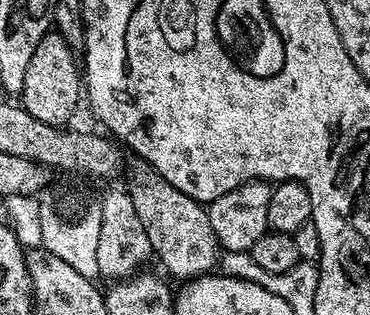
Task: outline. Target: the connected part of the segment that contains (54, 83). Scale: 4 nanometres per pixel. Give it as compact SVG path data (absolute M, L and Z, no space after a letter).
M58 33L42 37L38 49L34 49L34 57L30 57L30 65L26 65L26 81L19 98L23 108L32 117L48 125L64 127L72 123L72 114L75 113L76 106L82 103L82 71L78 66L77 56Z

